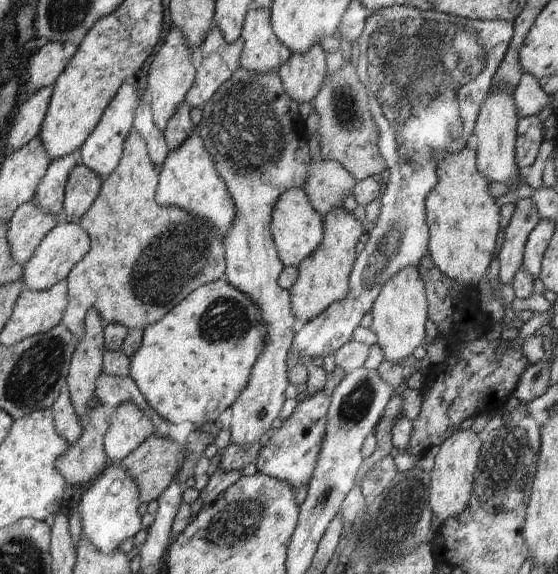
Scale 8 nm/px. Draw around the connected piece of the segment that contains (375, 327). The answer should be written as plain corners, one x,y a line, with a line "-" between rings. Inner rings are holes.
405,267
387,283
385,283
378,299
371,311
373,324
370,331
375,333
377,344
383,351
383,360
391,363
405,361
407,357
414,360
414,349
425,348
432,341
427,340
425,324
428,320
428,302
426,299
424,283
420,279
416,267

